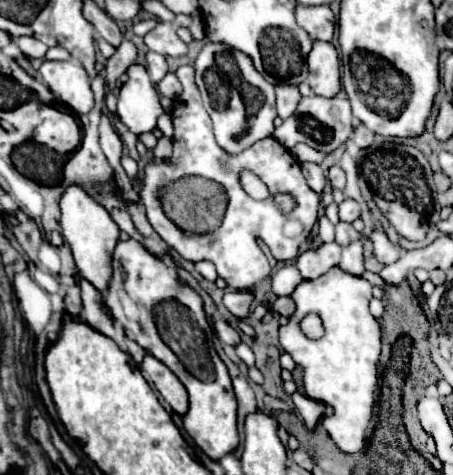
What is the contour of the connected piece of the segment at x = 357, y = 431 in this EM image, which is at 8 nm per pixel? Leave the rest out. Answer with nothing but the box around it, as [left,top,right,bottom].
[279,267,381,453]

